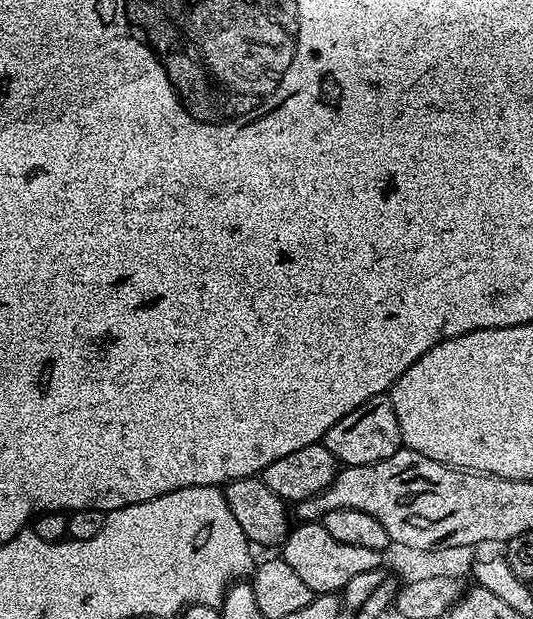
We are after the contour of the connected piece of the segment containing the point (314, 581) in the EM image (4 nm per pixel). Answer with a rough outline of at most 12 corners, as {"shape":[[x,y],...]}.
{"shape":[[294,525],[279,557],[314,595],[381,570],[382,551]]}

